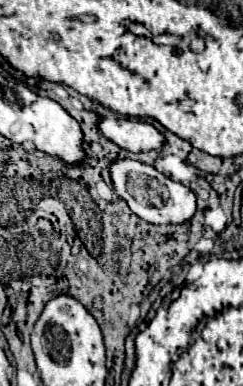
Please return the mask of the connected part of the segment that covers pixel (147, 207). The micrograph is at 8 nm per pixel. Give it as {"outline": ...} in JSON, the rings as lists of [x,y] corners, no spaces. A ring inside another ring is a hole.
{"outline":[[[122,159],[112,165],[112,181],[118,191],[118,195],[128,203],[128,207],[144,221],[154,223],[154,225],[180,225],[186,223],[194,217],[196,213],[196,197],[194,193],[184,187],[178,181],[168,179],[160,171],[156,171],[152,165],[132,161],[132,159]]]}

